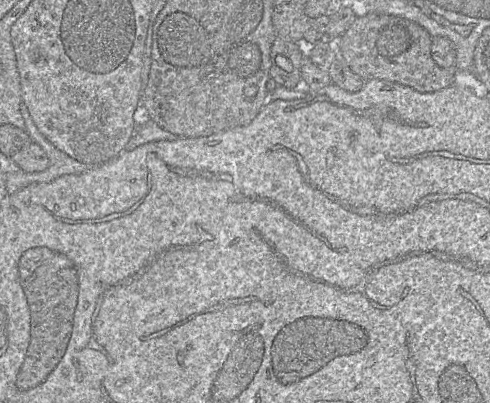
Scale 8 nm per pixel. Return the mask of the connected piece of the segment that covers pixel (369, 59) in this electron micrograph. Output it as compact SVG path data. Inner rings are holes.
M378 13L356 18L342 35L341 51L350 69L365 81L386 80L409 86L419 92L435 92L451 86L455 66L439 67L431 56L431 35L407 19Z

